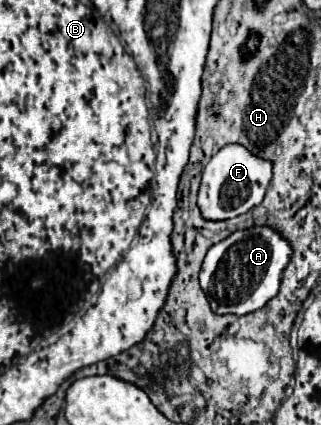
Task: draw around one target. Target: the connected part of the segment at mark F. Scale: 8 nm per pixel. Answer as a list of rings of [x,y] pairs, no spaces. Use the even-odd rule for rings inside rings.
[[[230,143],[222,147],[202,171],[202,183],[198,193],[198,207],[206,219],[222,221],[242,215],[262,203],[266,187],[272,179],[272,161],[250,153],[240,143]]]

